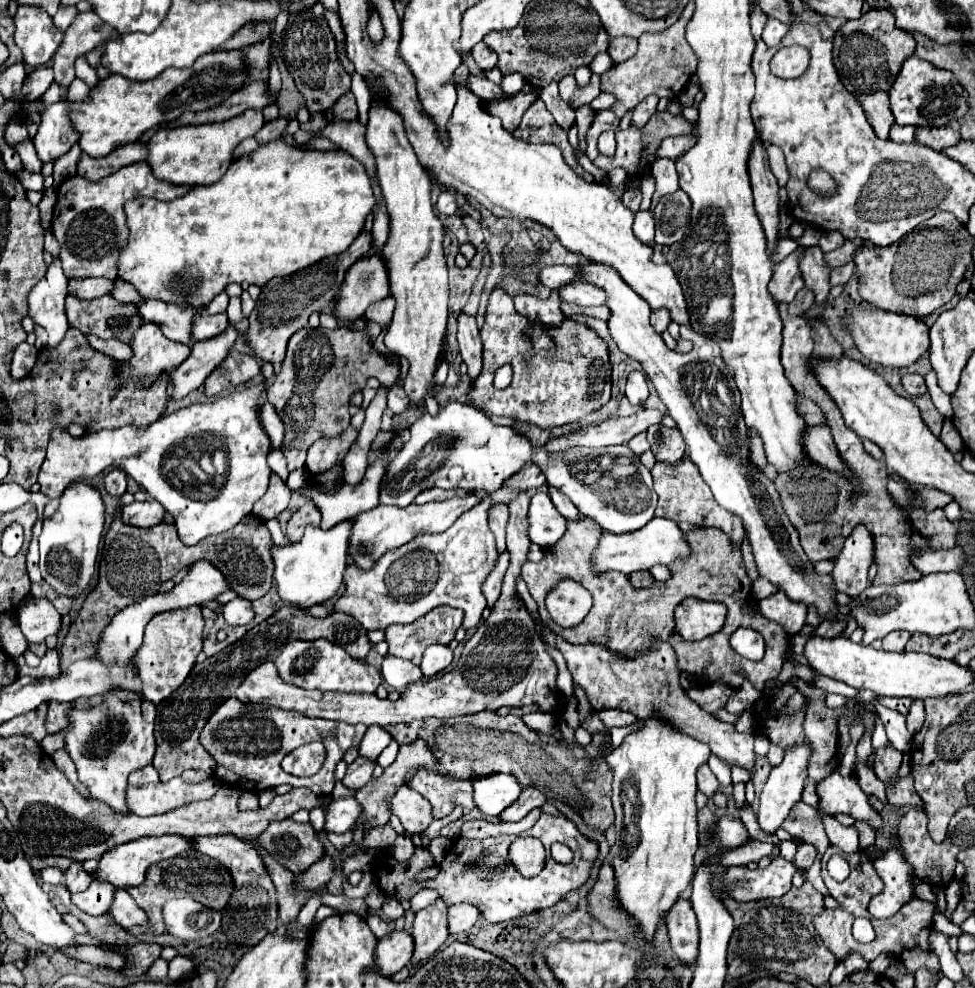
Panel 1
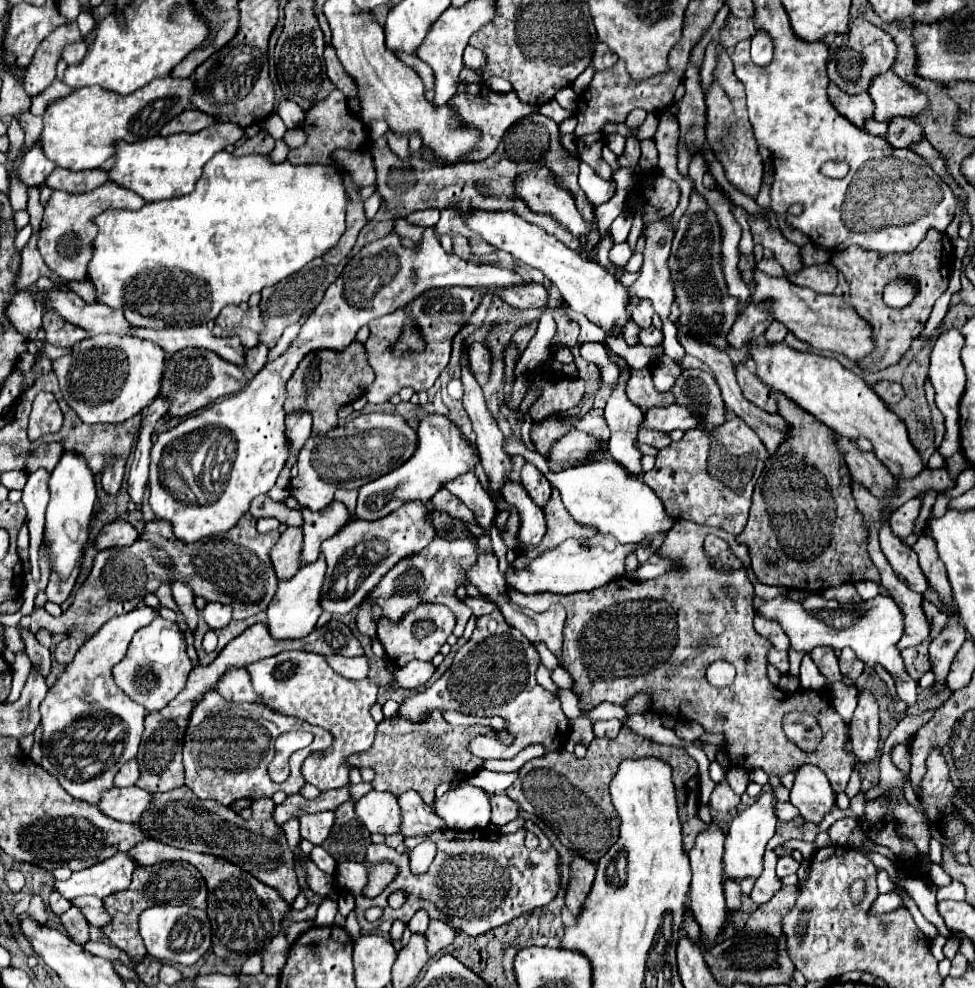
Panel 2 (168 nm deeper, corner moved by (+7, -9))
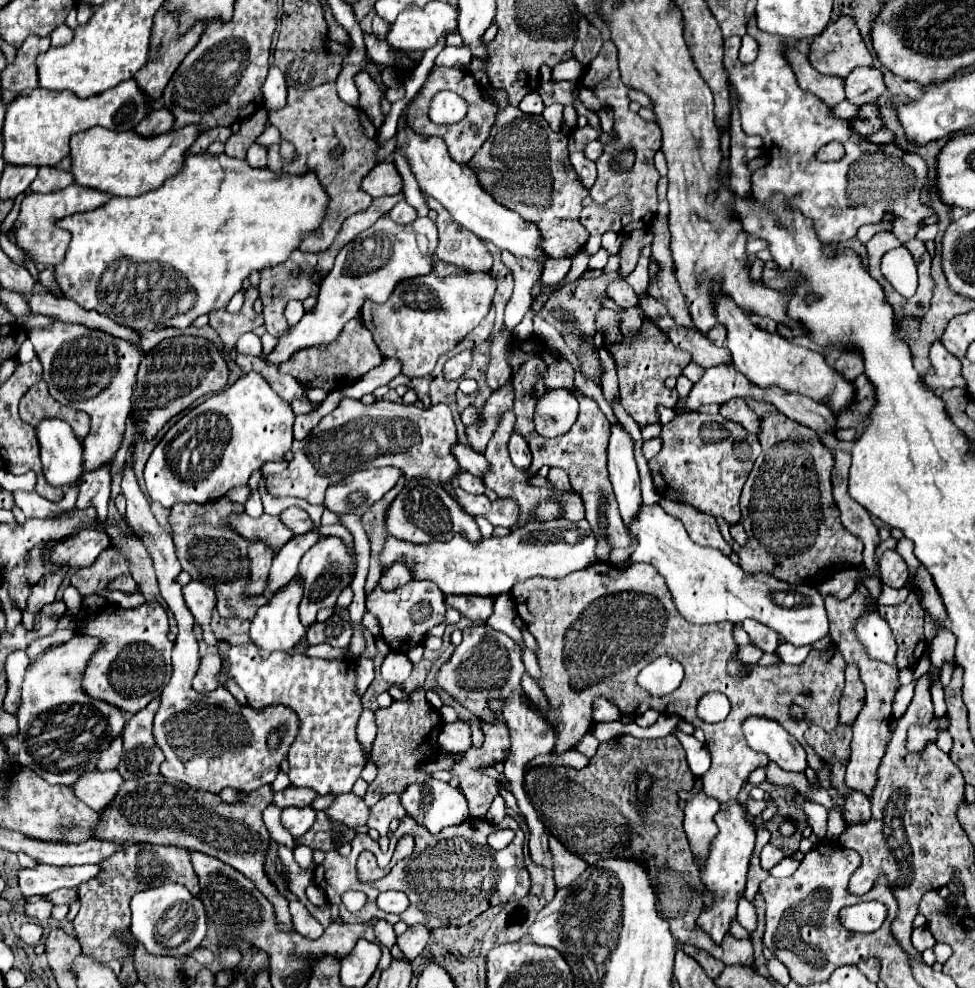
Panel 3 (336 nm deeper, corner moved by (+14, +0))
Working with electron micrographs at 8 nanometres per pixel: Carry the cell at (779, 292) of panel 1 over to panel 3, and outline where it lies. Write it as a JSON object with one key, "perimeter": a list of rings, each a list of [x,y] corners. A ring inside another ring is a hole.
{"perimeter":[[[716,325],[714,329],[710,329],[706,337],[708,337],[716,347],[724,347],[724,345],[726,345],[726,329],[724,329],[724,325]]]}

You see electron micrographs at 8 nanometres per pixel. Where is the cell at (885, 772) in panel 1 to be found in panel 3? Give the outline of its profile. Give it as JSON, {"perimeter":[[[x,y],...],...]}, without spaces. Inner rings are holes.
{"perimeter":[[[856,665],[846,667],[846,687],[840,699],[840,723],[852,725],[864,705],[864,683],[860,681]]]}

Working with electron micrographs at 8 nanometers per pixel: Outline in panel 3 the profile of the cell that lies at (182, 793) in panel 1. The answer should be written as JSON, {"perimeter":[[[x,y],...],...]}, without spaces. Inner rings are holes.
{"perimeter":[[[92,769],[76,781],[76,785],[70,785],[74,795],[90,805],[94,811],[102,811],[112,799],[116,797],[118,789],[122,785],[122,777],[116,771],[100,771]]]}

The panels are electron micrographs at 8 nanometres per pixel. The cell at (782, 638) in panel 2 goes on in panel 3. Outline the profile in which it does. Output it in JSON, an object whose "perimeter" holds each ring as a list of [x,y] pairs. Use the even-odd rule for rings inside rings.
{"perimeter":[[[746,619],[742,627],[748,633],[752,645],[762,649],[764,653],[772,653],[778,647],[778,633],[768,629],[766,625],[762,625],[758,621],[752,621],[752,619]]]}

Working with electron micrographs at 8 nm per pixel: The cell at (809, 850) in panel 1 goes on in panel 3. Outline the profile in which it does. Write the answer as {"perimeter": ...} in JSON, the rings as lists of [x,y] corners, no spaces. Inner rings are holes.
{"perimeter":[[[768,843],[768,845],[762,849],[762,853],[760,853],[760,867],[766,869],[766,871],[770,871],[770,869],[772,869],[772,867],[782,859],[782,857],[784,857],[782,851]]]}

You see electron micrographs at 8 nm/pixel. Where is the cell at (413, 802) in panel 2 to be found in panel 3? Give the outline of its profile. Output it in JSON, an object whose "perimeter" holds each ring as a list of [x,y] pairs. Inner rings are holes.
{"perimeter":[[[384,795],[376,805],[370,807],[370,817],[368,817],[368,827],[376,829],[380,835],[388,833],[388,825],[392,819],[402,819],[406,811],[400,805],[400,795]]]}

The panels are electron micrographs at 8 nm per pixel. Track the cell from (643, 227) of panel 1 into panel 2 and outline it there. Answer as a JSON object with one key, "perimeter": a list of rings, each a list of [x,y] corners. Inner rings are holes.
{"perimeter":[[[621,242],[621,244],[615,244],[611,248],[611,254],[609,256],[611,256],[611,262],[615,262],[617,266],[625,266],[629,262],[631,254],[633,254],[633,250],[631,250],[629,242]]]}

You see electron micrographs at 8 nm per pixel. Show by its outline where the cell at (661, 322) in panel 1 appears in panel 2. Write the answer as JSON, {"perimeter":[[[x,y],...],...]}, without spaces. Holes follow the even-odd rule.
{"perimeter":[[[641,300],[641,304],[633,310],[633,320],[635,320],[635,324],[637,324],[639,328],[649,328],[653,314],[655,314],[655,310],[653,310],[651,302]]]}

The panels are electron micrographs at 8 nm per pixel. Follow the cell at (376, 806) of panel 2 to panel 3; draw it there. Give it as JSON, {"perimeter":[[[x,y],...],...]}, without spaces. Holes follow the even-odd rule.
{"perimeter":[[[350,791],[336,795],[334,803],[326,809],[326,815],[330,821],[342,823],[346,827],[358,827],[358,825],[366,825],[368,821],[368,807],[358,795]]]}

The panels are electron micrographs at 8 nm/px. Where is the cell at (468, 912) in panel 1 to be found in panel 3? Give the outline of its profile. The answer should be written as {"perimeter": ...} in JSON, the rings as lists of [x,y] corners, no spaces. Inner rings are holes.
{"perimeter":[[[414,925],[414,927],[408,927],[398,937],[398,947],[402,949],[408,961],[414,961],[422,953],[424,945],[428,943],[428,937],[430,937],[430,931],[424,925]]]}

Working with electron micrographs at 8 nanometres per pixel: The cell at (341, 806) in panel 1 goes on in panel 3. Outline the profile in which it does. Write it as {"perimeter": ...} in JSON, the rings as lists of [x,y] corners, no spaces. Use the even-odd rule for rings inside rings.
{"perimeter":[[[310,807],[282,811],[282,827],[288,829],[292,837],[302,837],[312,827],[314,819],[316,819],[316,811]]]}

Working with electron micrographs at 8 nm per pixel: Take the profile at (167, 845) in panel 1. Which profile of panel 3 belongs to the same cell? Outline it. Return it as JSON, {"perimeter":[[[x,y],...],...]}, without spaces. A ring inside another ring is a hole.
{"perimeter":[[[36,865],[32,869],[20,869],[16,873],[16,879],[22,897],[32,897],[32,895],[46,895],[62,887],[76,889],[78,885],[96,877],[98,871],[100,871],[98,865],[66,865],[66,867]]]}

